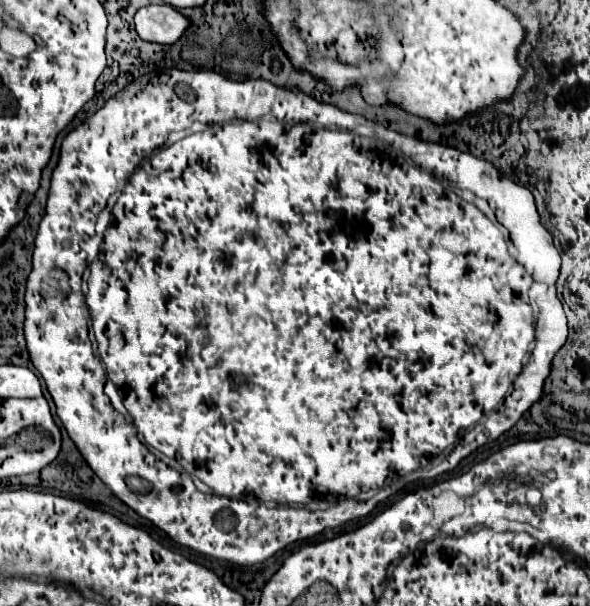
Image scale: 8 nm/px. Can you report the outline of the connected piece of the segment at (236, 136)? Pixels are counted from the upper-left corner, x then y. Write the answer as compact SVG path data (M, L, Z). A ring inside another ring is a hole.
M173 67L173 69L169 69L169 71L163 71L163 73L149 73L149 75L141 75L141 77L137 77L137 79L135 79L135 81L131 81L131 83L129 83L129 85L127 85L127 87L125 87L125 89L123 89L123 91L119 91L119 93L117 93L117 95L115 95L115 97L111 97L111 99L109 99L109 101L107 101L107 103L105 103L105 105L103 105L103 107L101 107L101 109L99 109L99 111L97 111L97 113L93 113L93 115L91 115L91 117L89 117L89 119L87 119L87 121L85 121L85 123L83 123L83 125L79 125L79 127L77 127L77 129L73 129L73 131L71 131L71 133L67 133L67 137L65 137L65 139L63 139L63 145L61 145L61 157L59 157L59 163L57 163L57 167L55 167L55 169L53 169L53 177L51 177L51 189L49 189L49 199L47 199L47 213L45 213L45 217L43 217L43 221L41 221L41 225L39 225L39 233L37 233L37 239L35 239L35 251L33 251L33 271L31 271L31 275L29 275L29 279L27 279L27 293L25 293L25 303L27 303L27 313L25 313L25 339L27 339L27 349L29 349L29 355L31 355L31 361L33 361L33 365L35 365L35 367L37 367L37 369L39 369L39 373L41 373L41 375L43 375L43 379L45 379L45 383L47 383L47 389L49 389L49 393L51 393L51 397L53 397L53 403L55 403L55 407L57 407L57 417L59 417L59 419L61 419L61 423L63 423L63 427L65 427L65 429L67 429L67 433L69 433L69 437L71 437L71 439L73 439L73 441L75 441L75 445L77 445L77 449L79 449L79 451L81 451L81 455L83 455L83 457L85 457L85 461L87 461L87 463L89 463L89 467L91 467L91 469L93 469L93 471L95 471L95 473L97 473L97 475L99 475L99 479L103 479L103 483L105 483L105 485L107 485L107 487L111 487L111 491L113 491L113 493L115 493L115 495L117 495L117 497L119 497L119 499L121 499L121 501L123 501L123 503L127 503L127 505L129 505L129 507L133 507L133 511L137 511L137 513L139 513L139 515L141 515L141 517L145 517L145 519L149 519L149 521L153 521L153 523L155 523L155 525L157 525L157 527L159 527L159 529L163 529L163 531L165 531L165 533L167 533L167 535L169 535L169 537L171 537L171 539L173 539L173 541L175 541L175 543L179 543L179 545L183 545L183 547L189 547L189 549L193 549L193 551L197 551L197 553L203 553L203 555L209 555L209 557L215 557L215 559L223 559L223 561L231 561L231 563L237 563L237 565L255 565L255 563L263 563L263 561L265 561L265 559L269 559L269 557L271 557L271 555L275 555L275 553L277 553L277 551L279 551L279 549L283 549L283 547L287 547L287 545L289 545L289 543L295 543L295 541L303 541L303 539L309 539L309 537L313 537L313 535L317 535L317 533L321 533L321 531L323 531L323 529L333 529L333 527L337 527L337 525L341 525L341 523L347 523L347 521L351 521L351 519L357 519L357 517L363 517L363 515L367 515L367 513L371 513L371 511L373 511L373 507L375 507L375 505L377 505L377 503L379 503L379 501L383 501L383 499L387 499L387 497L389 497L389 495L393 495L393 493L395 493L395 491L399 491L399 489L401 489L401 487L405 487L405 485L407 485L407 483L409 483L409 481L411 481L411 479L417 479L417 477L423 477L423 475L425 475L425 473L427 473L427 477L435 477L435 475L441 475L441 473L445 473L445 471L451 471L451 469L455 469L455 467L457 467L457 465L459 465L459 461L461 461L461 459L465 459L465 457L467 457L467 455L469 455L469 453L473 453L473 451L475 451L475 449L477 449L477 447L481 447L481 445L485 445L485 443L489 443L489 441L495 441L495 439L497 439L497 437L499 437L499 435L501 435L501 433L505 433L505 431L509 431L509 429L511 429L511 427L513 427L513 425L515 425L515 423L517 423L517 421L519 421L519 417L521 417L521 415L523 415L523 413L525 413L525 411L527 411L527 409L529 409L529 407L531 407L531 405L533 405L533 403L535 403L535 401L537 401L537 399L539 399L539 397L541 397L541 391L543 391L543 383L545 383L545 379L547 379L547 375L549 375L549 373L551 373L551 363L552 363L552 360L553 360L553 358L554 358L554 357L555 357L555 354L556 354L556 353L557 353L557 351L559 351L559 349L561 349L561 347L563 347L563 343L565 343L565 339L567 339L567 317L565 317L565 311L563 311L563 305L561 305L561 301L559 301L559 299L557 299L557 291L553 291L553 279L557 279L557 277L559 277L559 267L561 267L561 257L559 257L559 251L557 251L557 249L555 249L555 247L549 247L549 251L545 251L545 279L533 279L533 277L531 277L531 275L529 275L529 273L527 273L527 271L525 271L525 267L521 267L521 263L517 263L517 261L515 261L515 259L513 259L513 257L511 257L511 255L509 255L509 253L507 253L507 241L505 241L505 237L501 237L501 233L497 233L497 227L495 227L495 225L493 225L493 223L491 223L491 221L489 221L489 219L487 219L487 215L485 215L485 213L481 213L481 211L479 211L479 209L477 209L477 207L475 207L475 205L473 205L473 203L467 203L467 201L463 201L463 203L455 203L455 205L453 205L453 201L451 201L451 199L447 199L447 195L445 195L445 187L443 187L443 185L441 185L441 181L437 181L437 179L435 179L435 177L433 177L433 175L431 175L431 173L429 173L429 171L423 171L423 169L433 169L433 171L435 171L435 175L439 175L439 177L447 177L447 181L449 181L449 183L451 183L451 185L455 185L455 187L459 187L459 189L467 189L467 191L471 191L471 193L475 193L475 195L477 195L477 197L483 197L483 199L487 199L487 203L489 203L489 207L491 207L491 209L493 209L493 213L495 213L495 217L497 217L497 221L499 221L499 223L501 223L501 225L505 225L505 227L507 227L507 229L509 229L509 231L513 231L513 239L517 239L517 231L521 231L521 227L525 227L525 223L537 223L537 219L539 219L539 215L537 215L537 209L535 209L535 199L534 199L534 197L533 197L533 195L532 195L532 193L531 193L531 191L527 191L527 189L525 189L525 187L521 187L521 185L517 185L517 183L513 183L513 181L511 181L511 179L503 179L503 175L501 175L501 171L499 171L499 169L497 169L497 167L495 167L495 165L493 165L493 163L489 163L489 161L485 161L485 159L477 159L477 157L473 157L473 155L471 155L471 153L463 153L463 151L459 151L459 149L455 149L455 147L447 147L447 145L441 145L441 143L431 143L431 141L421 141L421 139L417 139L417 137L407 137L407 135L403 135L403 147L401 147L401 149L395 149L395 147L389 147L389 149L387 149L387 147L381 147L381 149L379 149L379 147L377 147L377 149L375 149L375 147L373 147L373 149L367 149L367 147L365 147L365 145L364 145L364 143L363 143L363 142L364 142L364 141L362 141L362 140L363 140L363 139L364 139L364 138L365 138L365 137L366 137L366 138L369 138L369 135L373 135L373 126L374 126L374 124L373 124L373 123L371 123L371 122L367 122L367 123L365 123L365 124L361 124L361 125L359 125L359 126L357 126L357 127L356 127L356 128L355 128L355 129L353 129L353 127L355 127L355 119L353 119L353 116L354 116L354 115L353 115L353 114L351 114L351 113L345 113L345 111L341 111L341 109L337 109L337 107L335 107L335 105L329 105L329 103L321 103L321 101L317 101L317 99L313 99L313 97L311 97L311 95L307 95L307 93L303 93L303 91L299 91L299 89L287 89L287 87L279 87L279 85L273 85L273 83L269 83L269 81L265 81L265 79L249 79L249 81L231 81L231 79L225 79L225 77L223 77L223 75L219 75L219 73L215 73L215 71L183 71L183 69L177 69L177 67ZM177 85L187 85L187 87L191 87L191 89L193 89L193 93L195 93L195 99L193 99L193 101L187 101L187 99L181 99L181 97L179 97L179 93L177 93ZM195 121L201 121L201 123L207 123L207 125L209 125L209 127L207 127L207 129L205 129L205 131L199 131L199 133L193 133L193 135L189 135L189 137L185 137L185 139L183 139L183 141L177 141L177 143L173 143L173 145L171 145L171 147L167 147L167 149L163 149L163 151L159 151L159 153L157 153L157 155L153 155L153 157L149 157L149 155L151 155L151 153L153 153L153 149L157 149L157 147L161 147L161 145L163 145L163 143L165 143L165 141L167 141L167 135L169 135L169 131L185 131L185 129L189 129L189 127L191 127L191 125L193 125L193 123L195 123ZM95 223L96 223L96 236L95 236L95 238L93 238L93 240L94 240L94 241L92 241L92 242L91 242L91 241L90 241L90 244L89 244L89 246L88 246L88 247L87 247L87 250L88 250L88 252L89 252L89 254L91 254L91 255L93 255L93 253L94 253L94 254L95 254L95 256L97 256L97 259L95 259L95 261L93 261L93 260L94 260L94 259L92 259L92 258L90 258L90 257L88 257L88 258L87 258L87 253L85 253L85 251L83 251L83 249L81 249L81 243L83 243L83 241L87 241L87 239L89 239L89 237L93 237L93 235L95 235ZM55 269L61 269L61 271L65 271L65 273L67 273L67 277L69 277L69 279L67 279L67 283L65 283L65 285L63 285L63 287L55 287L55 285L53 285L53 281L55 281L55 279L53 279L53 271L55 271ZM531 283L541 283L541 287L545 287L545 291L537 291L537 295L529 295L529 297L531 297L531 299L537 299L537 307L539 307L539 315L537 315L537 325L535 325L535 317L533 317L533 309L531 309L531 303L529 303L529 297L527 297L527 291L529 291L529 287L531 287ZM89 313L91 313L91 315L93 315L93 317L91 317L91 321L93 321L93 331L95 331L95 335L94 335L94 333L93 333L93 332L92 332L92 330L90 330L90 332L89 332L89 337L87 337L87 329L89 329L89 327L87 327L87 323L89 323ZM533 339L535 339L535 347L534 347L534 349L533 349L533 350L532 350L532 351L531 351L531 354L530 354L530 357L529 357L529 361L527 361L527 365L525 365L525 367L523 367L523 357L525 357L525 353L527 353L527 347L529 347L529 343L531 343L531 341L533 341ZM97 343L99 343L99 353L101 353L101 359L99 359L99 357L97 357L97 355L95 355L95 353L93 353L93 350L94 350L94 351L95 351L95 352L96 352L96 353L98 353L98 351L97 351ZM103 364L104 364L104 367L105 367L105 369L106 369L106 374L107 374L107 377L108 377L108 379L111 379L111 381L113 381L113 383L115 383L115 385L114 385L114 384L113 384L113 383L105 383L105 369L103 369ZM469 379L473 379L473 407L469 407ZM127 413L129 413L129 415L131 415L131 417L133 417L133 423L135 423L135 427L137 427L137 429L133 429L133 423L129 423L129 421L127 421L127 419L125 419L125 417L123 417L123 415L124 415L124 416L128 416L128 415L127 415ZM149 447L153 447L153 449L157 449L157 451L161 451L161 453L163 453L163 455L165 455L165 459L159 459L159 457L157 457L157 455L153 455L153 453L151 453L151 451L149 451ZM189 475L195 475L195 477L197 477L197 479L201 479L201 481L203 481L203 483L205 483L205 485L207 485L207 487L209 487L209 489L211 489L211 493L203 493L203 491L197 491L197 487L195 487L195 483L193 483L193 479L191 479L191 477L189 477Z

